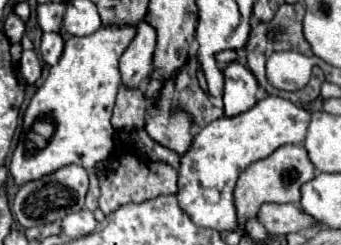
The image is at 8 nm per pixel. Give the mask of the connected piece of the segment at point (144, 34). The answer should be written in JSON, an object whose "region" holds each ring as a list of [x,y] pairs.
{"region":[[[144,20],[136,26],[136,38],[130,42],[130,46],[120,56],[120,76],[122,86],[128,90],[138,88],[148,74],[152,72],[152,54],[156,46],[156,34],[152,26],[148,26]]]}

